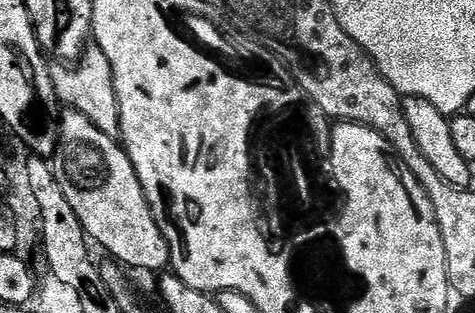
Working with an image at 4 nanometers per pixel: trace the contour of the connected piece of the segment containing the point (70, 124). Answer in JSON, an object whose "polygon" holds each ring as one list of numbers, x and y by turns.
{"polygon":[[68,110,61,115,59,121,60,145,57,146,54,157,56,180,62,186,62,194,66,194,70,206,74,206,74,214,78,214,78,222,82,222,89,241,96,243,97,240,112,255,109,257,125,269,141,268,144,272,163,273,170,264,168,243,166,238,162,238,162,230,158,230,158,222,150,210,142,182,128,153,118,143,117,137,102,134,102,130,98,130,98,126,94,126,86,114]]}

